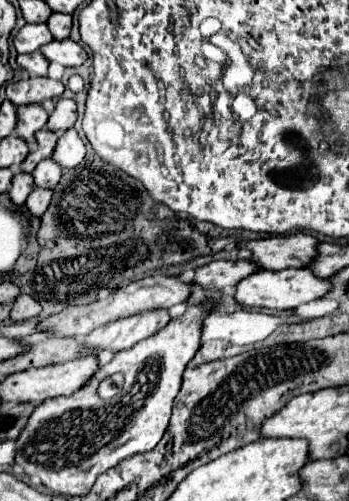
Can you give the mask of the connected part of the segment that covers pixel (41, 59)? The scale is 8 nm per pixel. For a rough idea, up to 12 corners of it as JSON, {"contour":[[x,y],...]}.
{"contour":[[42,52],[18,54],[16,62],[30,76],[46,76],[48,60]]}

